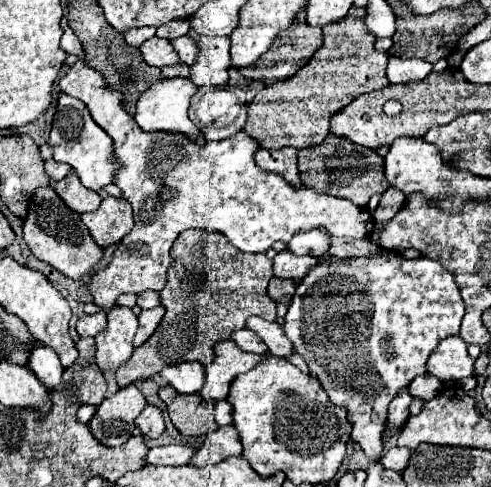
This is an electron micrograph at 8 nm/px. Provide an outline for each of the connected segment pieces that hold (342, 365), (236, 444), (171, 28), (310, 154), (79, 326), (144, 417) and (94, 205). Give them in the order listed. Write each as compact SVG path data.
M378 251L378 255L368 255L368 257L352 257L352 259L344 259L344 261L338 261L338 263L318 263L316 267L312 267L304 279L298 281L298 287L296 287L296 293L292 297L292 303L288 307L288 313L284 317L284 333L286 337L292 341L296 353L300 353L308 367L310 367L310 375L316 377L324 391L328 393L328 397L340 405L340 407L346 407L348 409L348 421L352 425L352 441L356 441L362 451L366 453L366 457L370 459L370 451L366 451L366 447L370 447L370 443L378 443L378 447L382 447L382 433L386 431L386 413L388 413L388 405L390 401L404 389L412 383L414 377L418 375L424 375L426 373L426 361L430 357L430 353L438 347L438 343L450 335L458 335L460 331L460 321L464 317L464 301L460 299L460 291L458 291L458 285L456 285L456 279L450 271L446 271L438 261L432 261L428 257L418 257L418 259L404 259L400 253L396 251Z
M226 425L206 437L206 443L190 459L190 465L194 465L194 467L218 465L220 461L224 461L232 455L240 455L240 453L242 453L242 445L238 439L238 431L232 425Z
M174 19L174 21L168 21L164 23L162 27L158 27L158 37L164 37L168 41L172 41L174 37L180 37L180 35L186 35L190 31L190 23L188 19Z
M328 135L318 147L300 149L298 171L304 187L312 187L318 193L348 199L360 207L366 207L374 193L386 191L390 187L384 179L384 159L376 151L370 151L368 147L360 147L336 135Z
M94 313L94 315L84 315L76 323L76 331L80 337L96 337L100 331L106 329L106 313Z
M146 405L146 409L138 415L136 419L136 427L142 431L144 437L148 439L156 439L164 433L164 419L162 419L162 411L154 405Z
M70 173L62 181L54 183L54 191L76 213L90 213L90 211L98 209L102 203L102 197L98 193L82 187L82 183L76 179L74 173Z

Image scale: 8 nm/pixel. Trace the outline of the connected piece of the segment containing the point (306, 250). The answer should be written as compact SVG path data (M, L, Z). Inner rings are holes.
M310 229L310 231L300 231L296 233L290 243L288 249L294 255L312 255L312 257L322 257L324 253L328 253L328 241L330 235L322 233L320 229Z

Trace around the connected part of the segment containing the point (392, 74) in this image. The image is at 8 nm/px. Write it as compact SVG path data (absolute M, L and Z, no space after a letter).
M390 57L386 67L386 77L392 85L404 85L412 81L422 81L430 71L432 71L432 63L428 61Z

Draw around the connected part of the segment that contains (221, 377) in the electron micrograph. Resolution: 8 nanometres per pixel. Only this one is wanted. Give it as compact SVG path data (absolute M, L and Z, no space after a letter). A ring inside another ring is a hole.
M222 341L216 345L216 359L206 365L206 381L204 389L200 391L202 397L208 401L220 401L228 397L230 383L240 375L250 371L262 361L258 355L248 355L246 351L238 349L234 341Z

